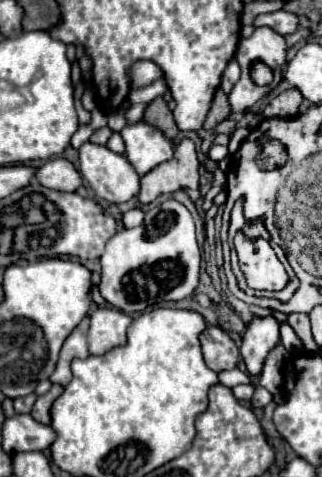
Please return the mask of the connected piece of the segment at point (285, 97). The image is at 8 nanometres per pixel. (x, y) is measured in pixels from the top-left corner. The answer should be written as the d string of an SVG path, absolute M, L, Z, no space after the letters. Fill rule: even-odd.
M290 89L290 91L284 91L280 93L278 97L274 97L262 111L262 117L264 119L270 119L270 117L294 117L298 115L298 107L302 103L302 95L298 89Z

